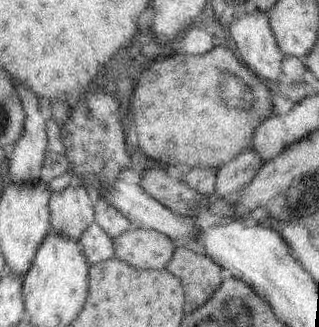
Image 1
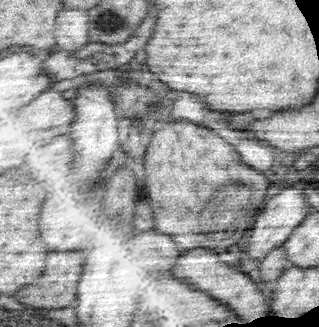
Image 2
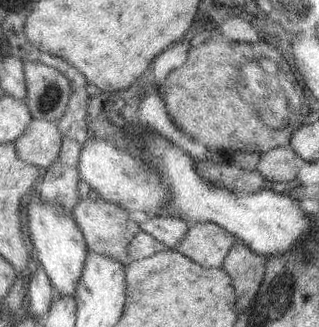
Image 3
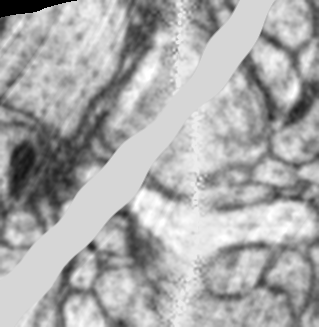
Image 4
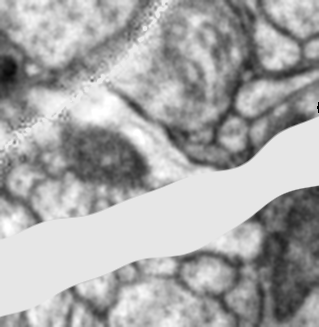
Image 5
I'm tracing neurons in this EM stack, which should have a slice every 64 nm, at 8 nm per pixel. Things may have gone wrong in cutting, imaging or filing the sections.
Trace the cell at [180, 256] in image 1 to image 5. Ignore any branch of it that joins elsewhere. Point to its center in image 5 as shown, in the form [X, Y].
[244, 298]

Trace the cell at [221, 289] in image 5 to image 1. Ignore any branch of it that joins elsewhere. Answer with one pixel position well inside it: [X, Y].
[149, 249]

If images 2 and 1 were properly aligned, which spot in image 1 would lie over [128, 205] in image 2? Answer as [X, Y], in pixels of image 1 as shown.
[183, 190]

